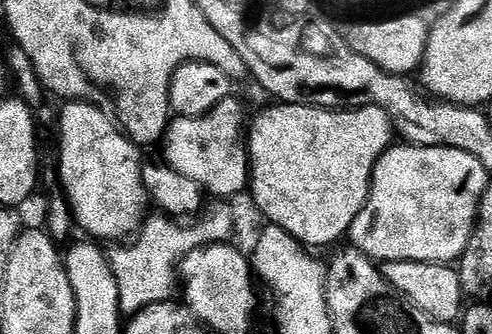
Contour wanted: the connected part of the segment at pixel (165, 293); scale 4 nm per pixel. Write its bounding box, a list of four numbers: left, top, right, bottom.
[109,210,234,316]

